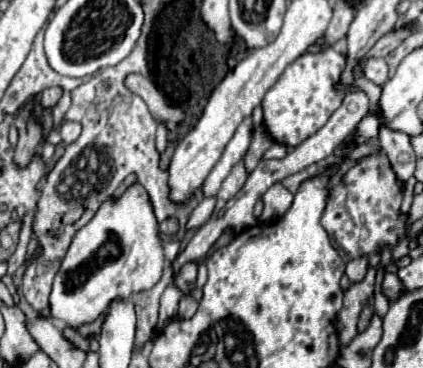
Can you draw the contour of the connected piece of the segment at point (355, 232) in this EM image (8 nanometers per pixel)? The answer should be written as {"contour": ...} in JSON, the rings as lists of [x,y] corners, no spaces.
{"contour":[[[385,153],[361,159],[353,169],[347,171],[343,181],[331,189],[321,225],[345,263],[375,253],[379,245],[395,245],[407,233],[405,217],[399,213],[401,197],[403,191],[399,189]]]}

